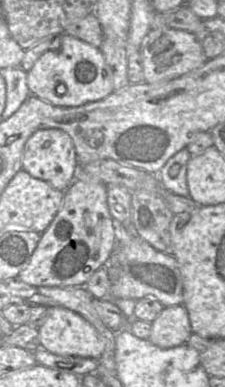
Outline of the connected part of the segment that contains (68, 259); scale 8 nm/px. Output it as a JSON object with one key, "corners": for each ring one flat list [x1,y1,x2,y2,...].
{"corners":[[76,178,17,279,31,286,84,287,93,273,106,266,117,242,118,225,109,213,106,185]]}

